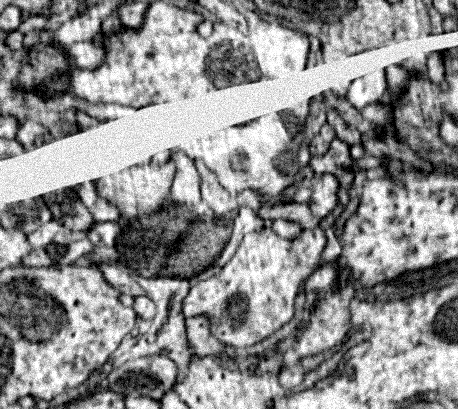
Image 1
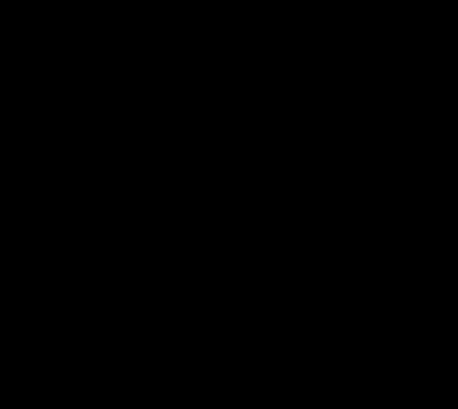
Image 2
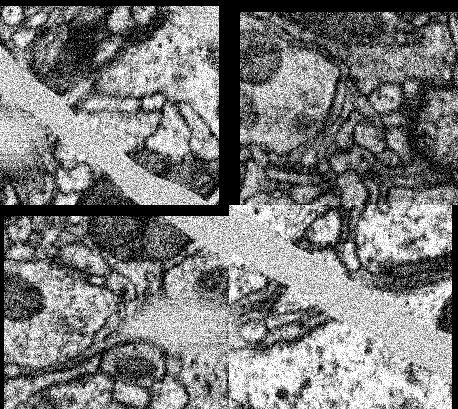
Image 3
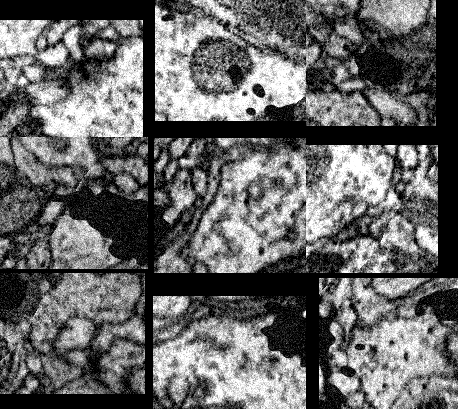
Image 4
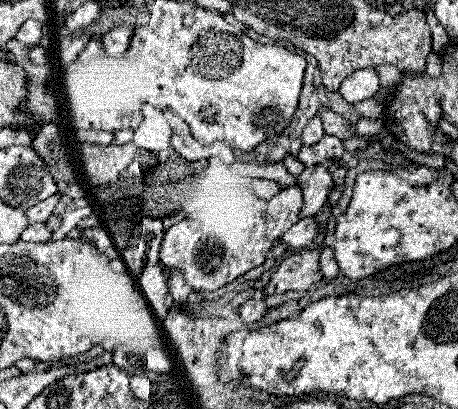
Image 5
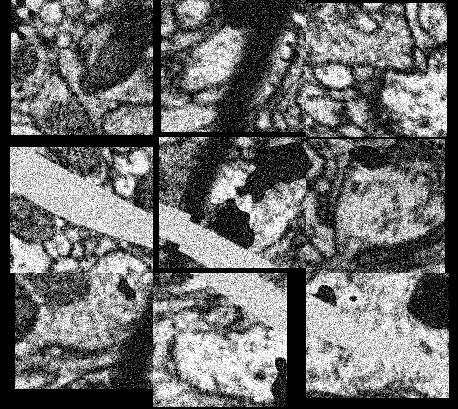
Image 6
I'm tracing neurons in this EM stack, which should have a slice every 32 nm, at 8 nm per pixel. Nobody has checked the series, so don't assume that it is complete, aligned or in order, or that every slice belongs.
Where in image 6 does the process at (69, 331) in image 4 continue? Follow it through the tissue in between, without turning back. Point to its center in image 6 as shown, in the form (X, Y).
(336, 76)

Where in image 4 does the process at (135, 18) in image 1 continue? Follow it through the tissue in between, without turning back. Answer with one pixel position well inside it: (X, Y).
(97, 49)

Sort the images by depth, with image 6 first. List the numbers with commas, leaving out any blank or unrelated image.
6, 3, 5, 1, 4

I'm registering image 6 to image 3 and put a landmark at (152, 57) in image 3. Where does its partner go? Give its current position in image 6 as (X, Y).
(197, 62)

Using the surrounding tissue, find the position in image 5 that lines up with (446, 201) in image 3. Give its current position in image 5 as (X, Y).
(419, 188)

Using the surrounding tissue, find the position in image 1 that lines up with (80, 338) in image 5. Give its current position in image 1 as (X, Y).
(80, 368)

